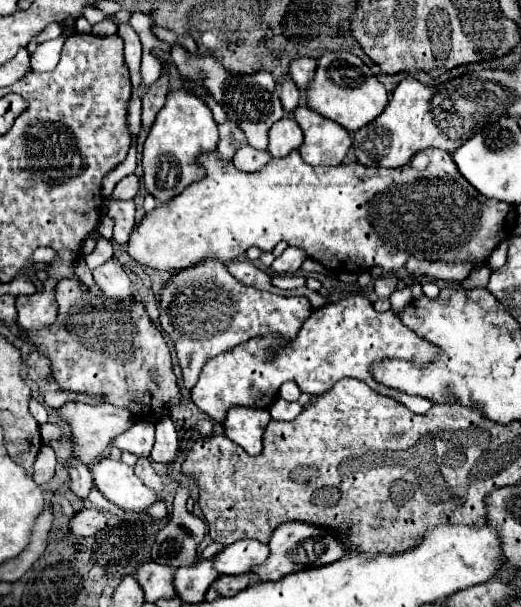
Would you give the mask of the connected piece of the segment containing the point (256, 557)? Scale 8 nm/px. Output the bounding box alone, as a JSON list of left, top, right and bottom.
[215,539,269,575]

